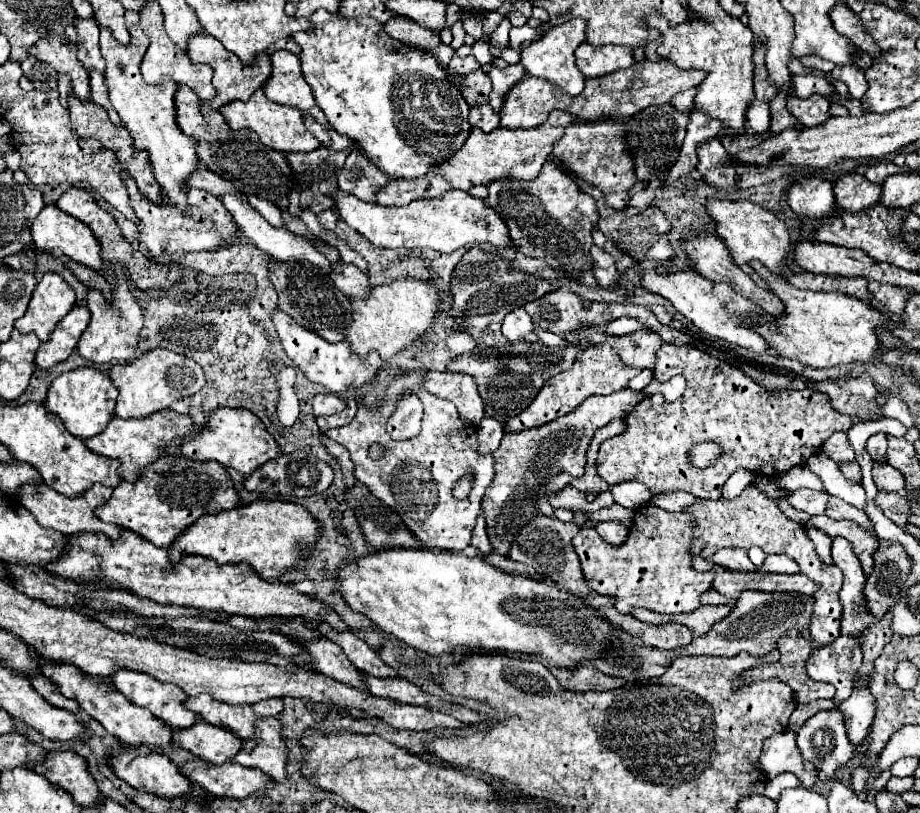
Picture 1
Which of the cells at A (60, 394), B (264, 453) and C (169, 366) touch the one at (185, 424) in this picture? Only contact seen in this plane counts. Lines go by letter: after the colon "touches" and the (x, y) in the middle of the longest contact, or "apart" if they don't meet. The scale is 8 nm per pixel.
A: touches (100, 431)
B: touches (189, 437)
C: touches (143, 416)

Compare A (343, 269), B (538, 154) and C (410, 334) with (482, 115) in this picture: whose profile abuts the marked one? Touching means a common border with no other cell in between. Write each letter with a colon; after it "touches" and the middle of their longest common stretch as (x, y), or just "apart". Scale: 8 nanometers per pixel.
A: apart
B: touches (485, 131)
C: apart

